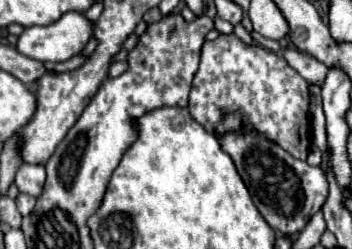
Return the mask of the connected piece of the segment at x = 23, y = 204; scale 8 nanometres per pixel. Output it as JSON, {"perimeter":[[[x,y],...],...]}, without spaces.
{"perimeter":[[[20,193],[20,195],[16,197],[16,205],[18,205],[18,209],[20,209],[22,215],[30,215],[32,209],[34,209],[34,205],[36,205],[36,199],[30,197],[30,195]]]}

